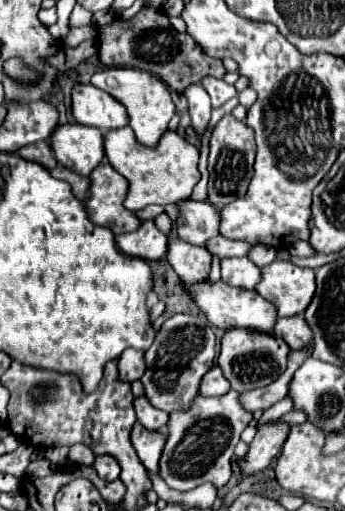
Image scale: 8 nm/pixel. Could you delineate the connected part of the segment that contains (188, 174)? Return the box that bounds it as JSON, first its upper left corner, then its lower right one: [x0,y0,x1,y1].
[104,127,200,211]

